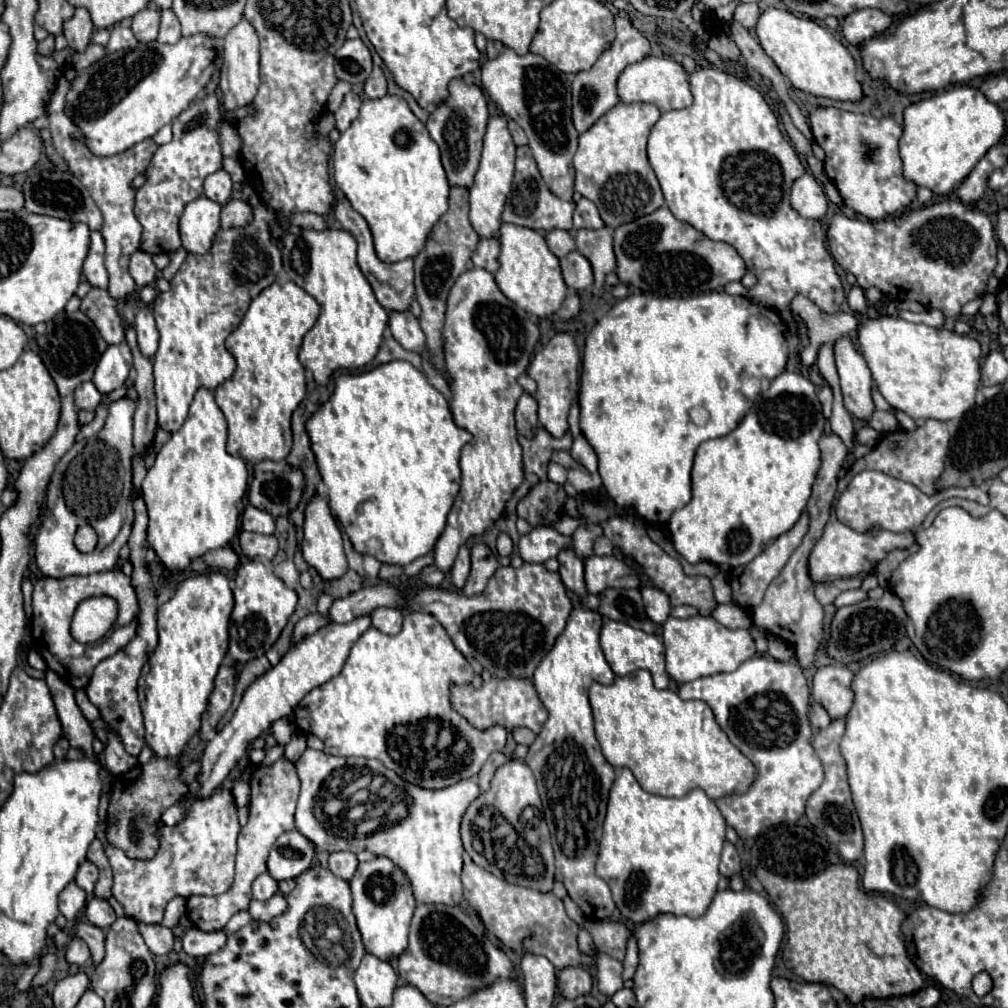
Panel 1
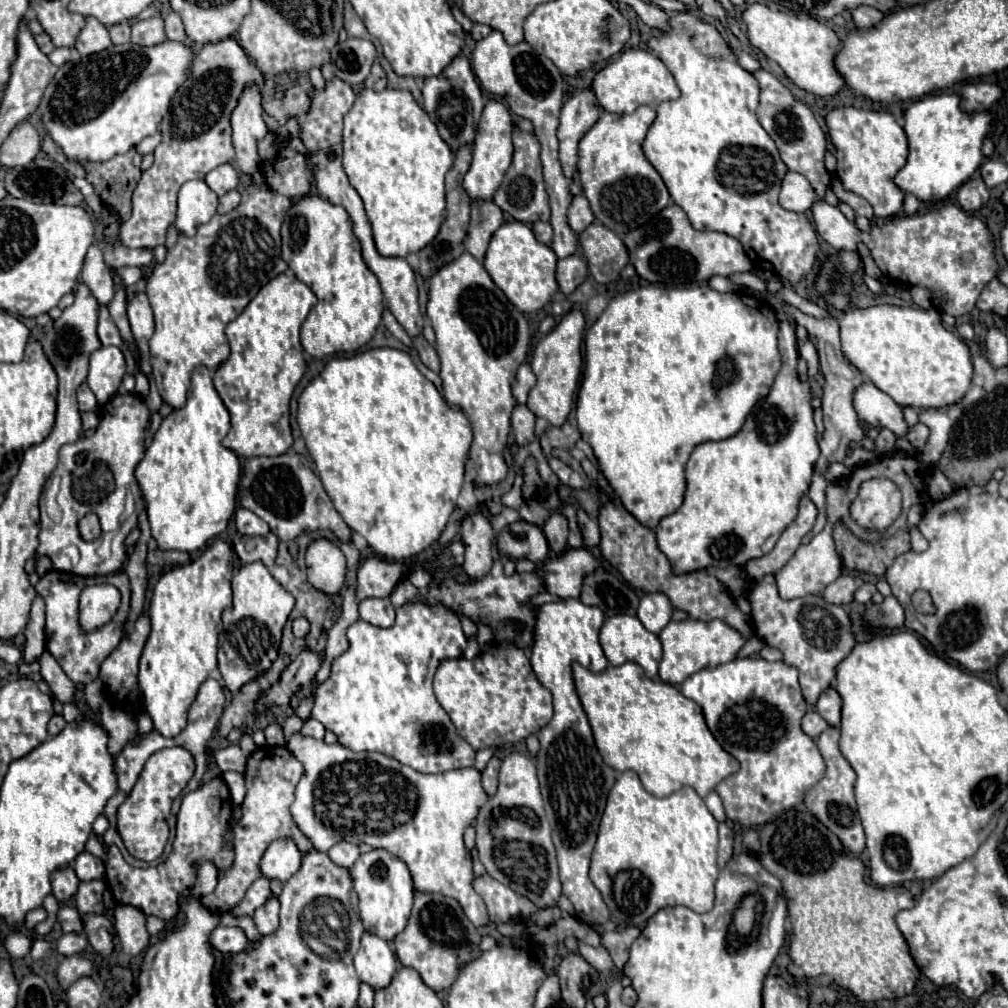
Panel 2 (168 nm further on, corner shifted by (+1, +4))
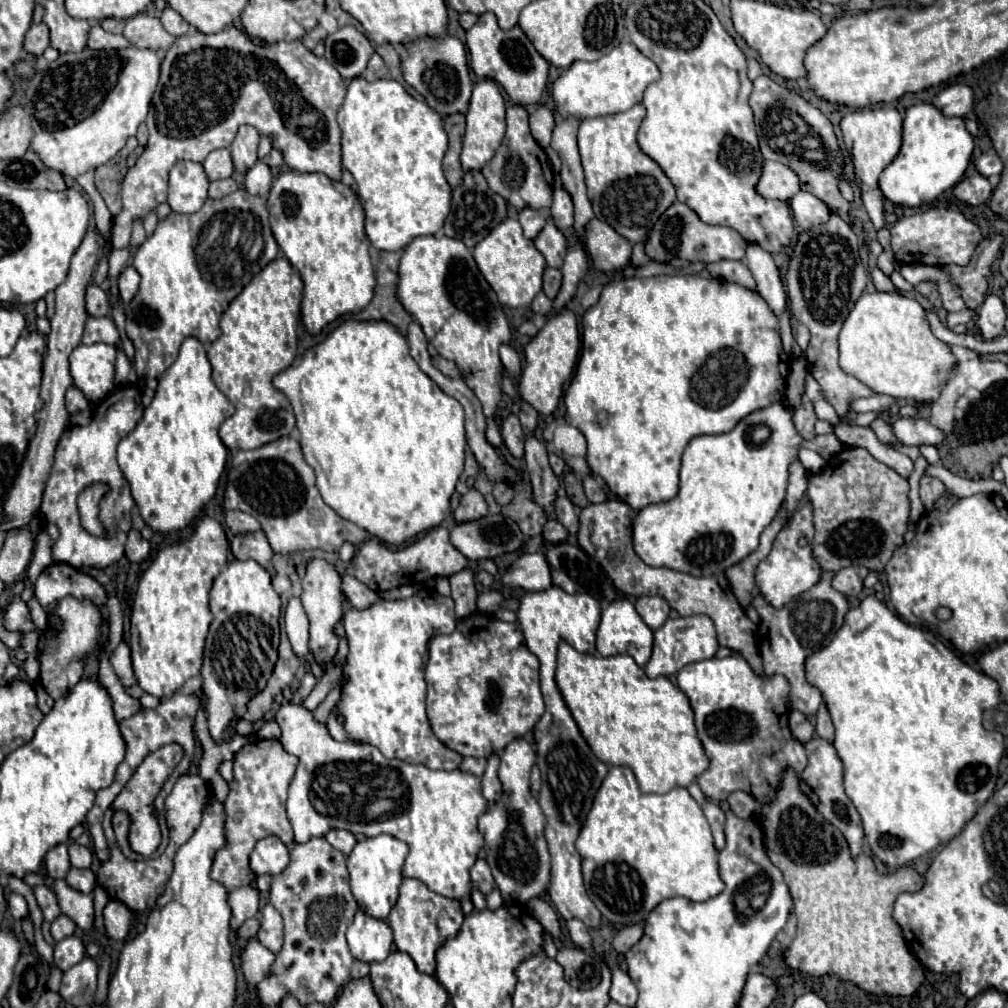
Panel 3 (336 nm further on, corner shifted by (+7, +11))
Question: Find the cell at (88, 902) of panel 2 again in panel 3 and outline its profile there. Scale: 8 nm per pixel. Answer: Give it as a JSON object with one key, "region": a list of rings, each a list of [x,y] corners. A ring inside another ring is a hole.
{"region":[[[72,867],[66,875],[66,883],[82,893],[92,893],[92,889],[96,887],[96,877],[92,873],[92,869],[76,869]]]}

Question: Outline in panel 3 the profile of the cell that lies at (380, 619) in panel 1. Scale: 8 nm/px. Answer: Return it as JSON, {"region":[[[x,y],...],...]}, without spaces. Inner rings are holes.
{"region":[[[350,575],[342,577],[342,591],[348,597],[348,601],[352,603],[352,607],[356,607],[360,611],[372,607],[380,599],[380,595],[376,591],[372,591],[370,587],[364,587],[364,583],[360,583],[358,579],[352,579]]]}

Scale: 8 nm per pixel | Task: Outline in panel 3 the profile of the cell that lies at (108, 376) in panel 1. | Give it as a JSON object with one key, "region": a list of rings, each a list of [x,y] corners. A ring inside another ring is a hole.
{"region":[[[106,343],[78,345],[70,355],[70,373],[74,385],[88,395],[90,403],[98,403],[114,389],[116,347]]]}

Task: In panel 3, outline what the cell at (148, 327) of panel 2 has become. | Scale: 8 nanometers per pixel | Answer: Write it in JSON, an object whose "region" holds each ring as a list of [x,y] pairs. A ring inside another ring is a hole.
{"region":[[[128,265],[126,269],[122,269],[122,273],[118,277],[118,289],[120,289],[120,297],[122,297],[124,307],[134,299],[136,291],[138,291],[138,285],[140,285],[138,271],[132,265]]]}

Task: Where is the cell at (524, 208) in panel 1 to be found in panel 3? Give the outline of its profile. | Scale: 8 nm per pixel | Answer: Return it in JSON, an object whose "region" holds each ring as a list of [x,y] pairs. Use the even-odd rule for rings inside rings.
{"region":[[[512,105],[506,109],[506,137],[494,155],[494,159],[482,169],[488,187],[502,195],[512,207],[520,209],[548,209],[552,205],[552,169],[544,149],[534,141],[528,129],[528,113],[522,105]]]}

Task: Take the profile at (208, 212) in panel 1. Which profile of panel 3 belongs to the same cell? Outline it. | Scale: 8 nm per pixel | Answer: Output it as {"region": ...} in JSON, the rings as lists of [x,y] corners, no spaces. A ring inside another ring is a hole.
{"region":[[[180,161],[170,169],[168,205],[174,213],[196,213],[208,199],[208,185],[200,163]]]}

